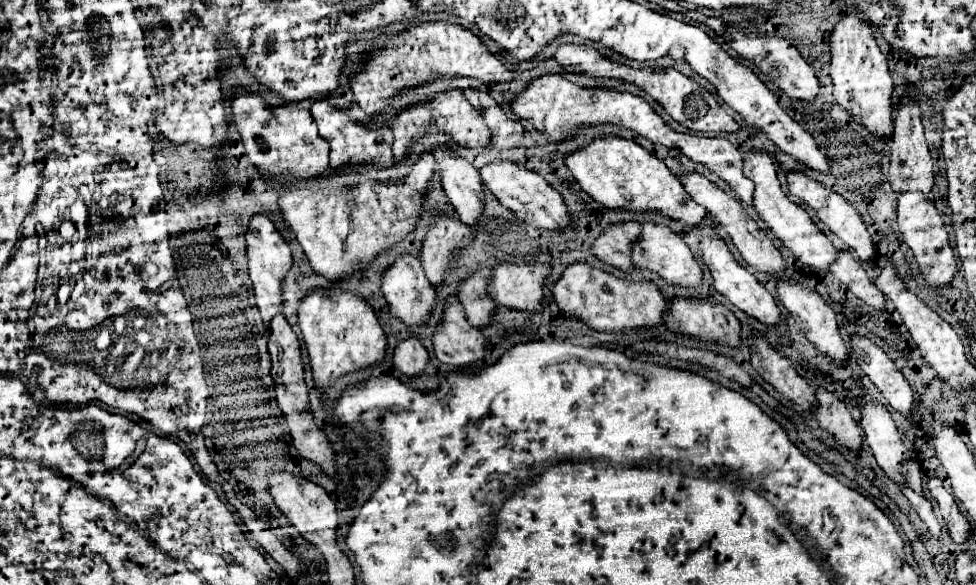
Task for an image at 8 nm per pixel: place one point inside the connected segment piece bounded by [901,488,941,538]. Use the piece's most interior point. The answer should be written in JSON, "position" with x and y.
{"position":[923,508]}

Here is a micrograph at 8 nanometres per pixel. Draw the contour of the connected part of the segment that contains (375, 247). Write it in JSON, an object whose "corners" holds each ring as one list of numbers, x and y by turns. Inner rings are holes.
{"corners":[[423,152,411,166,411,172,393,182,369,180,361,172,355,172,359,176,355,186,329,188,327,176,301,180,299,188,281,190,279,210,283,222,295,232,297,242,303,246,313,270,329,282,337,282,355,270,363,270,373,256,413,232,421,196,429,188,433,170,433,158]]}

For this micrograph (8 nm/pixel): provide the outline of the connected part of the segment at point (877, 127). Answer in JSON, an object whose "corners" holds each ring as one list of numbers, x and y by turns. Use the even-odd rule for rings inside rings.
{"corners":[[847,14,835,24,835,28,829,34,829,52,835,100,871,132,875,132,881,138,889,138,893,132,891,114,893,80,887,68,887,58,877,46,871,26,859,20,859,16]]}

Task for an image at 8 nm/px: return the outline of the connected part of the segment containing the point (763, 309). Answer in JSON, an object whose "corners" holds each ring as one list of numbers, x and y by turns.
{"corners":[[701,238,699,252,701,252,701,260,707,264,711,276,713,276,715,290,719,290,723,296,727,296,729,302,733,302,739,310,743,310,749,316,761,320,763,324,777,324,779,322,779,314,781,312,777,308,775,298,765,290,765,286,759,284,759,280,747,268,743,268,733,258,733,254,729,252,725,240,721,240,721,238]]}

